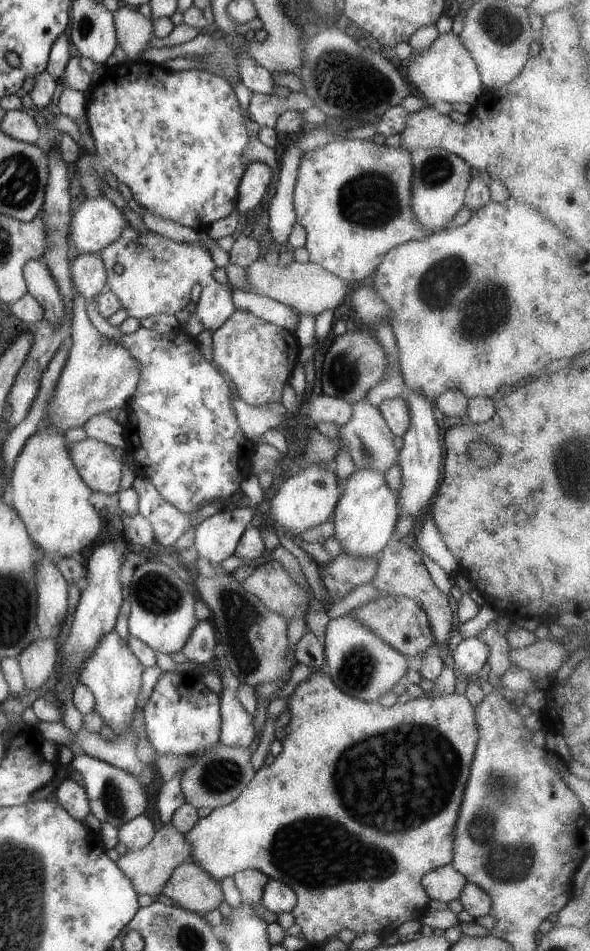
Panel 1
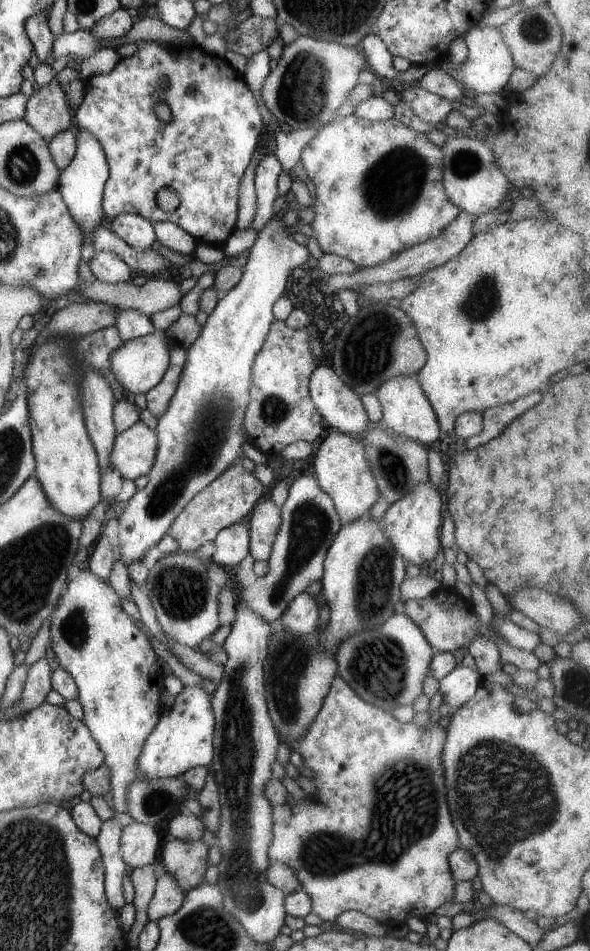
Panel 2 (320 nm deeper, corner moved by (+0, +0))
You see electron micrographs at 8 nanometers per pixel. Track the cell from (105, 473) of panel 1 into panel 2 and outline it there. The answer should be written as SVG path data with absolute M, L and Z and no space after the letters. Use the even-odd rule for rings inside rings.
M138 421L116 434L107 456L109 469L117 470L122 480L133 481L147 475L155 458L156 445L154 430L149 430L143 422Z

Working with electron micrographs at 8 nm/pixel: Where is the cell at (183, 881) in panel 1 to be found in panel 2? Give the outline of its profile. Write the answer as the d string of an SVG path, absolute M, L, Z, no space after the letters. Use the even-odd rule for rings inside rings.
M164 873L156 879L153 897L147 904L147 921L156 922L163 916L170 916L177 912L183 904L185 890L179 888L173 876Z

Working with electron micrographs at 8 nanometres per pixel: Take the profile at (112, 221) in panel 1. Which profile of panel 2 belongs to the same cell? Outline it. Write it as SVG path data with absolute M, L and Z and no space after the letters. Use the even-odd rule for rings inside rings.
M132 213L117 214L110 221L109 230L137 252L147 251L156 240L152 223L141 216Z

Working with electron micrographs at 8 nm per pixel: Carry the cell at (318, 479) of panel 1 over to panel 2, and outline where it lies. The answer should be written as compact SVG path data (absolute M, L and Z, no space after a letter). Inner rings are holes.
M333 430L323 438L317 448L317 453L313 456L312 465L315 482L331 498L340 524L349 524L351 520L368 512L369 508L377 502L377 496L380 493L375 486L373 474L367 466L365 448L359 437L352 437Z

